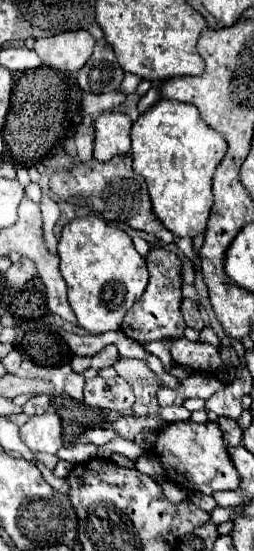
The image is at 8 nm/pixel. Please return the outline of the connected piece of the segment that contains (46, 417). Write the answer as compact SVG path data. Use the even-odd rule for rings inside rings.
M37 414L29 418L21 428L19 428L21 440L27 444L29 450L33 452L47 452L55 454L61 446L61 420L57 414Z

